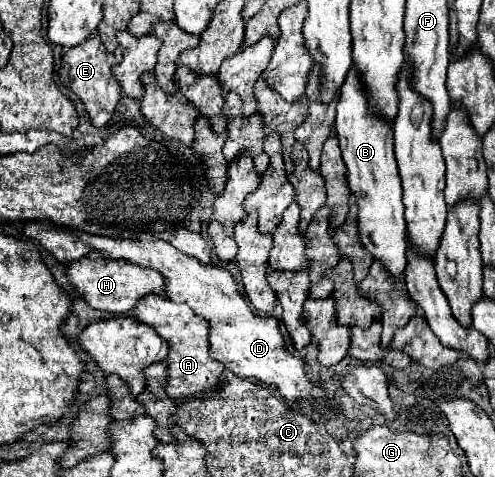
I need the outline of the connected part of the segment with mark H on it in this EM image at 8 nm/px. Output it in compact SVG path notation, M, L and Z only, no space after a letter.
M90 252L88 256L68 264L68 276L78 294L82 294L92 308L110 314L128 314L134 310L140 296L164 292L164 276L160 276L160 272L140 268L130 260L106 260L100 256L100 252Z

